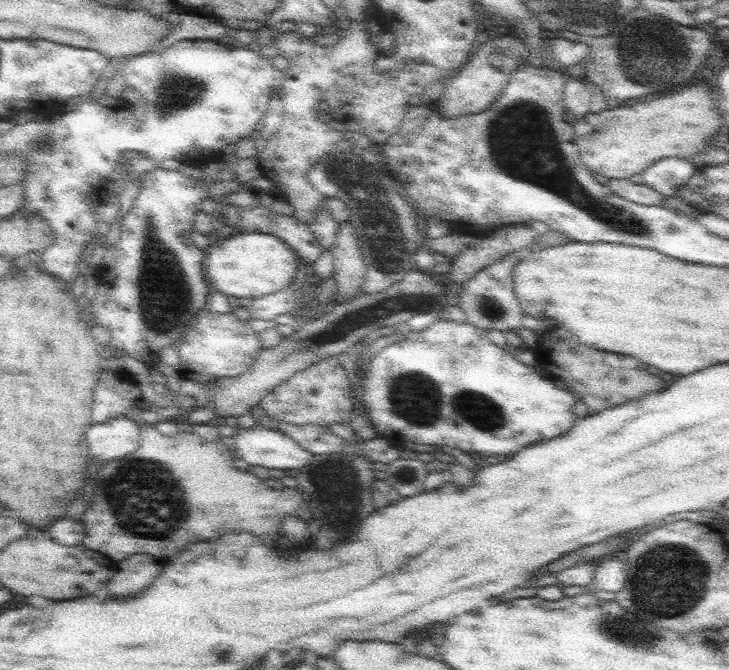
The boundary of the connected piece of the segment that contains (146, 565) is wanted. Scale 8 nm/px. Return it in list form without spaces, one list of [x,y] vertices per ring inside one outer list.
[[[146,554],[132,555],[118,566],[114,578],[107,581],[107,598],[130,598],[134,594],[140,594],[161,572],[162,566],[156,562],[156,558]]]

